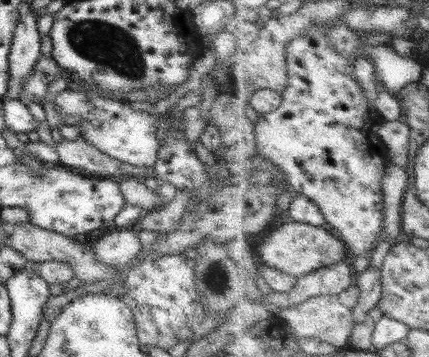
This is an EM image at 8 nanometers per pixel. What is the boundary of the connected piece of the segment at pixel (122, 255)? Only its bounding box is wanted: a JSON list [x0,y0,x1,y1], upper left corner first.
[93,228,145,268]

